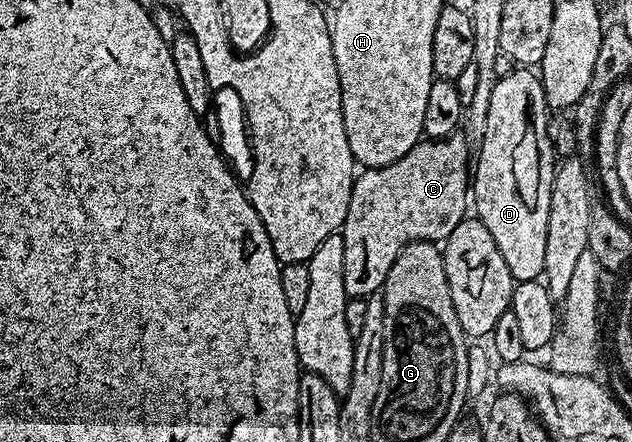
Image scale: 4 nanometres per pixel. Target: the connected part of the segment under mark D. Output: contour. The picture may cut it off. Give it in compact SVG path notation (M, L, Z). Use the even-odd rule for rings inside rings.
M515 69L508 76L497 79L489 100L488 116L481 128L483 144L479 147L479 159L473 163L473 211L493 233L505 265L509 265L512 280L529 282L544 274L545 245L549 233L549 205L553 193L553 181L557 170L557 156L552 132L547 132L549 108L543 81L531 69Z

